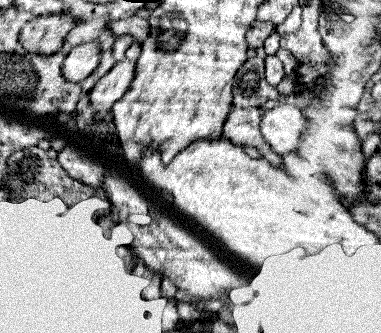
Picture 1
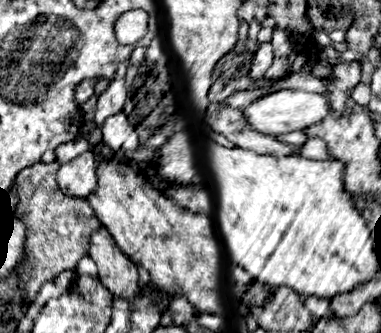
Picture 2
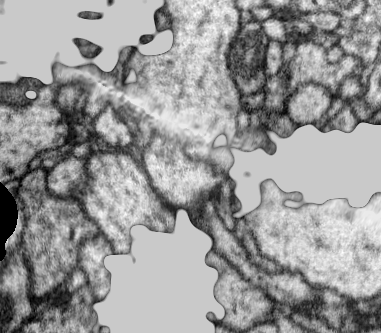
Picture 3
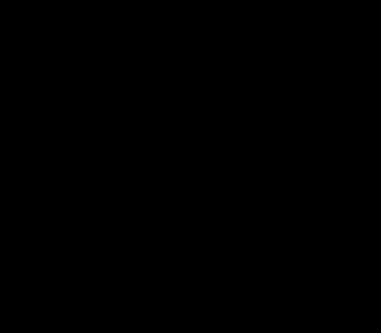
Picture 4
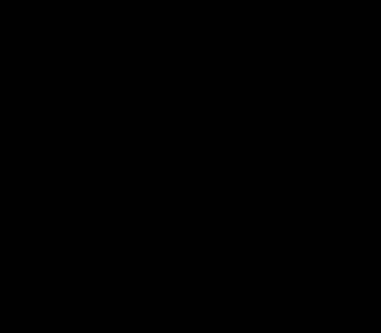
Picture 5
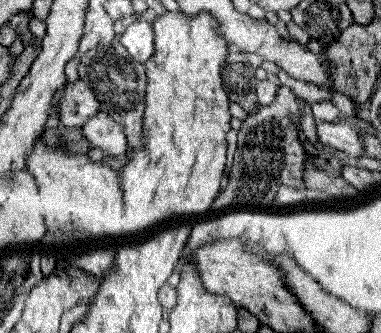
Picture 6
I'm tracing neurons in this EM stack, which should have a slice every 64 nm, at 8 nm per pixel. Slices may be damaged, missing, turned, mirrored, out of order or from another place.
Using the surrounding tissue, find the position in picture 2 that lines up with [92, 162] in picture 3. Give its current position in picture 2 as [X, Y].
[94, 160]

